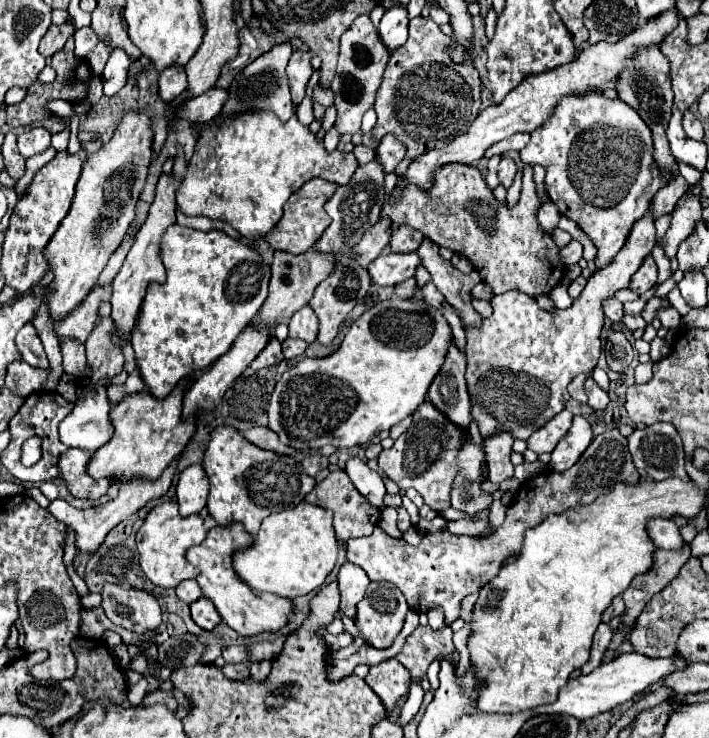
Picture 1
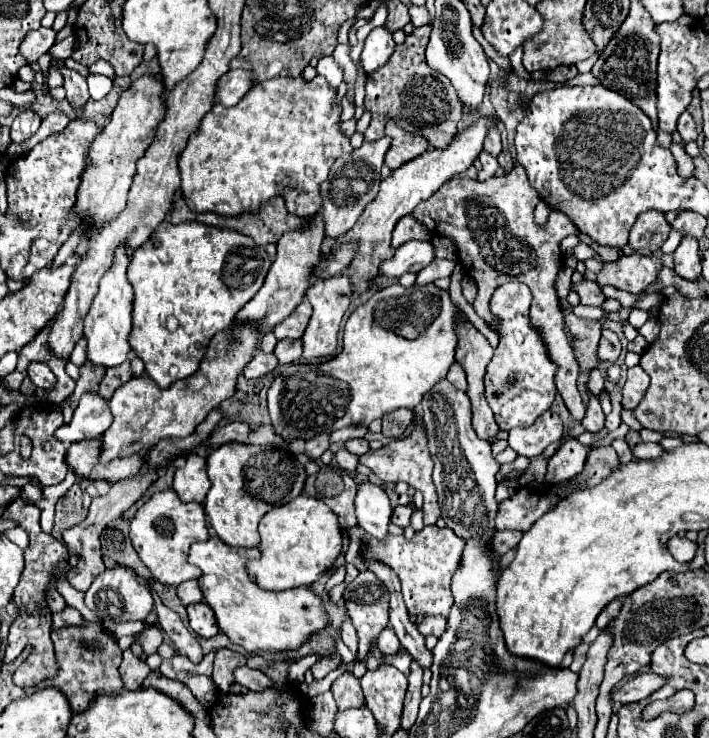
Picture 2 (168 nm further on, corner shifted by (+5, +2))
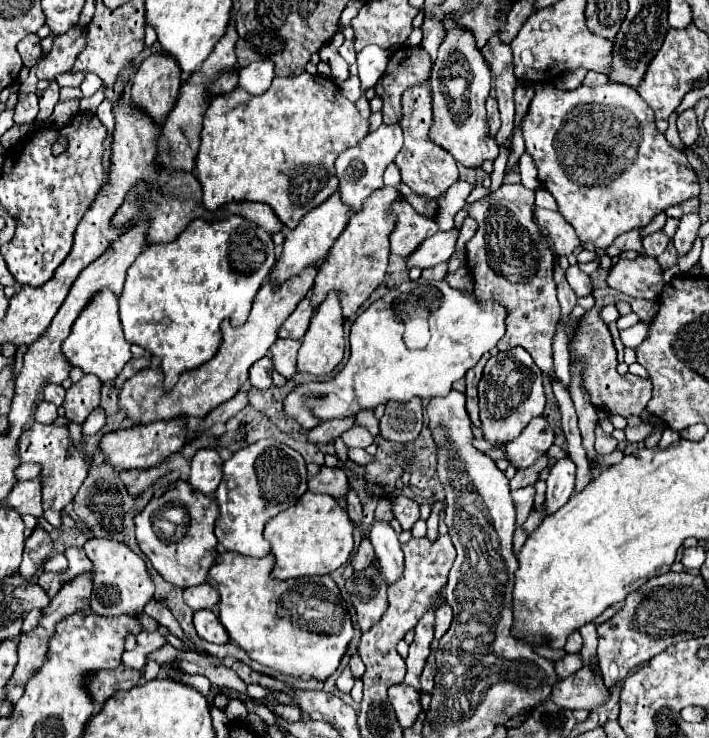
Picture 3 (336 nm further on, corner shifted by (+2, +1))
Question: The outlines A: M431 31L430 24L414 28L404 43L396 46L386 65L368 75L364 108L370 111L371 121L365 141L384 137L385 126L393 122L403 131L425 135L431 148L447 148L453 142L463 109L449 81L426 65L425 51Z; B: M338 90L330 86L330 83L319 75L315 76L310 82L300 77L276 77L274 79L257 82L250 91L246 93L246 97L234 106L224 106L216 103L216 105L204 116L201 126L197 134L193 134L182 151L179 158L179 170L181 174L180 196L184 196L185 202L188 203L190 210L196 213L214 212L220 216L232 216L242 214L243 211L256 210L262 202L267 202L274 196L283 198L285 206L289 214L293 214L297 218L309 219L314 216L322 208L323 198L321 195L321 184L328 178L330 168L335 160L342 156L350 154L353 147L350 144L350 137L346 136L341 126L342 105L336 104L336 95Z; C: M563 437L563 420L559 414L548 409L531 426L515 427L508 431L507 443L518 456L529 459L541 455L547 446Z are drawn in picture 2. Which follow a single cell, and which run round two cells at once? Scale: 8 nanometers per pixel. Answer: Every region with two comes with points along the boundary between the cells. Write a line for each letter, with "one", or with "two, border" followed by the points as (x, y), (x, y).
A: one
B: one
C: one

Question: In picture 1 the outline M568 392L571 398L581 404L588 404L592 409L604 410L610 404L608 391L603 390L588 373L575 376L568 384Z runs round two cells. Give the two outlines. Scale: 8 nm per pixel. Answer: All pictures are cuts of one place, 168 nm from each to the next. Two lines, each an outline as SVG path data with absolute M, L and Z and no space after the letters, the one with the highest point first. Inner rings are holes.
M588 373L578 374L578 376L575 376L575 378L571 380L570 384L568 384L570 397L574 398L574 400L577 400L577 402L581 404L586 404L586 402L588 402L588 396L584 389L584 382L587 376Z
M589 374L585 379L584 389L588 396L588 402L586 402L586 404L592 409L604 410L607 405L610 404L608 391L603 390Z

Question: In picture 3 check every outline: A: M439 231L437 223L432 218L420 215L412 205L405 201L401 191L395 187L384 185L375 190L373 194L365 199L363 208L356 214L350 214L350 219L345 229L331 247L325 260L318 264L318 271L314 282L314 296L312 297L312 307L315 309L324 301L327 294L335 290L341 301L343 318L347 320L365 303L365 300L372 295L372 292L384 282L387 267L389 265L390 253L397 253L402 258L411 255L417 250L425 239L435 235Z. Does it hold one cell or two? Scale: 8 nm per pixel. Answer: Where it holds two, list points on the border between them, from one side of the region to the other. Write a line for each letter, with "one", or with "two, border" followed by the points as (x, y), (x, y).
A: two, border (403, 200), (398, 199), (391, 207), (396, 218), (394, 227), (389, 235), (390, 252)

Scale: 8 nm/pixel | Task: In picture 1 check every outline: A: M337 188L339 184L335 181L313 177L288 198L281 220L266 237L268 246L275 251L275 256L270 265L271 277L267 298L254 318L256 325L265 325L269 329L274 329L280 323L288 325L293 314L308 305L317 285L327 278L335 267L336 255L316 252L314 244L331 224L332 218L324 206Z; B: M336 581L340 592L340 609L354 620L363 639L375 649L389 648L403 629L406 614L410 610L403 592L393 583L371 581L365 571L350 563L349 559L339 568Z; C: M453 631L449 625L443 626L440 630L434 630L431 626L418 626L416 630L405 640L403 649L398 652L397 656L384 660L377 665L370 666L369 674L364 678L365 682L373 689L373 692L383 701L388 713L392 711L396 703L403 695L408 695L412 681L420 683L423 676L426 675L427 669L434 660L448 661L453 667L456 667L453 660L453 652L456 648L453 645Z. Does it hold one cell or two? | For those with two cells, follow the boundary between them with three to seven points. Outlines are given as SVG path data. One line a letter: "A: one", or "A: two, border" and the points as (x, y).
A: two, border (313, 247), (296, 254), (288, 253), (281, 249), (275, 251)
B: two, border (372, 581), (366, 588), (362, 598), (355, 605), (353, 619)
C: two, border (394, 656), (408, 671), (412, 680)

